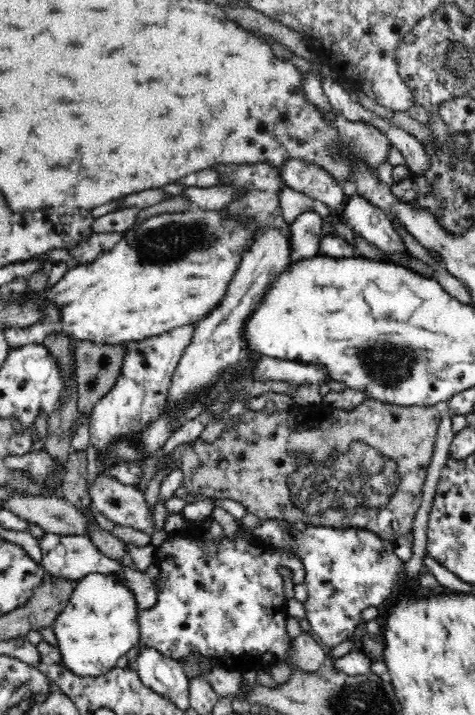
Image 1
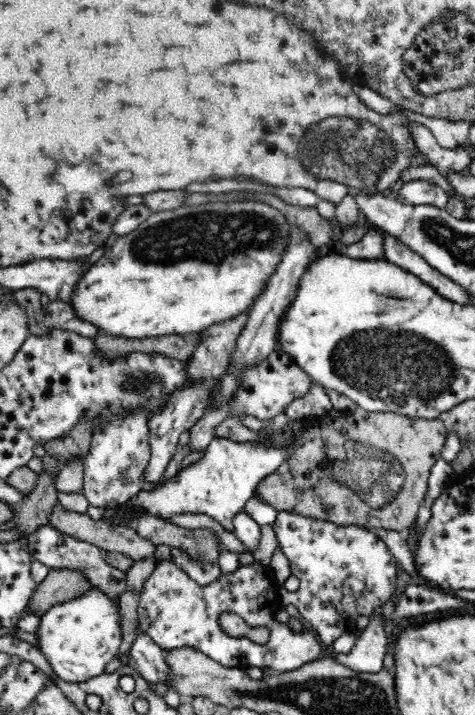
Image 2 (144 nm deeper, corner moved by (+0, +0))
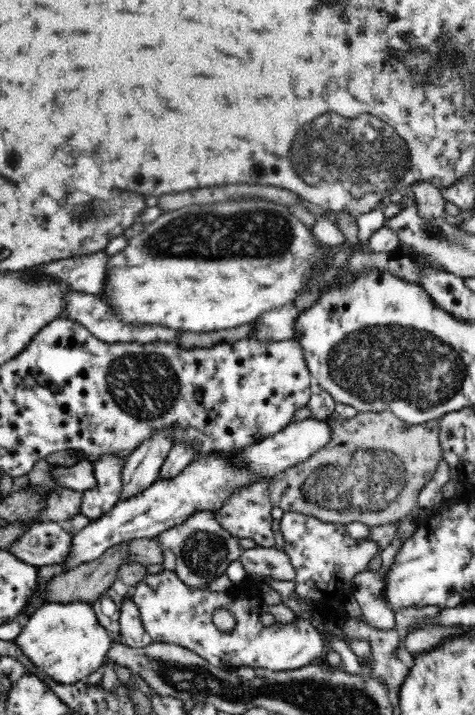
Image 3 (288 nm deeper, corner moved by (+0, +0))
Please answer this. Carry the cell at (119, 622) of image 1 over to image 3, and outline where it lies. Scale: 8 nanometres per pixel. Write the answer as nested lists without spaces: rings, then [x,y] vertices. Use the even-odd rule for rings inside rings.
[[[44,602],[30,618],[24,620],[24,628],[20,632],[20,636],[14,640],[20,648],[22,654],[38,666],[40,674],[52,680],[56,680],[58,684],[76,684],[76,682],[86,682],[86,676],[90,676],[92,672],[96,672],[100,666],[108,664],[108,652],[110,648],[114,648],[114,638],[110,636],[110,632],[106,632],[104,626],[100,626],[98,616],[94,614],[92,602],[70,602],[70,604],[48,604]]]

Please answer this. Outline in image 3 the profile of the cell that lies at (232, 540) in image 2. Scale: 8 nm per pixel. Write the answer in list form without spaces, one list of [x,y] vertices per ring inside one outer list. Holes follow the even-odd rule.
[[[250,548],[250,550],[242,550],[240,552],[240,562],[244,564],[248,578],[264,580],[264,578],[270,576],[272,580],[286,580],[286,582],[296,580],[296,568],[294,568],[290,556],[286,552],[276,550],[276,548]]]

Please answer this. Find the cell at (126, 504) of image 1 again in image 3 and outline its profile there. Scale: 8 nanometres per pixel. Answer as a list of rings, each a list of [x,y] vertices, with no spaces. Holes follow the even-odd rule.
[[[196,512],[194,516],[190,516],[186,522],[182,522],[180,526],[168,528],[160,534],[154,536],[158,540],[158,544],[162,548],[170,548],[176,558],[178,558],[178,568],[174,570],[180,580],[184,580],[186,584],[194,586],[194,588],[208,588],[210,582],[214,582],[218,576],[226,574],[226,568],[240,560],[240,552],[244,550],[238,542],[238,538],[234,538],[226,528],[222,528],[216,522],[216,516],[210,512]]]

